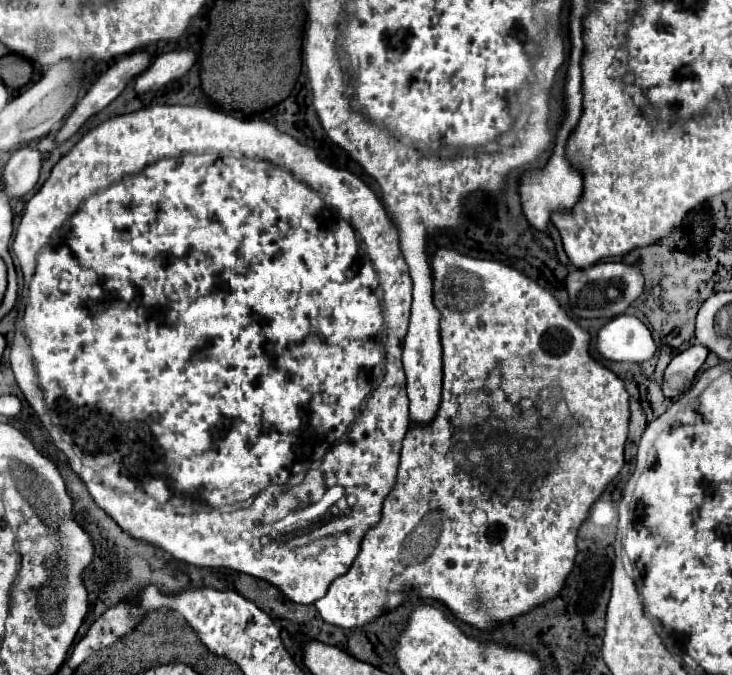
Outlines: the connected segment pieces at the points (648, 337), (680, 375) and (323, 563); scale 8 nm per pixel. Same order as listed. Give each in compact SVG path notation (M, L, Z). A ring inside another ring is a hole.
M618 315L608 321L598 331L594 347L602 359L628 363L648 361L658 349L648 327L632 315Z
M692 345L690 349L676 355L666 367L664 381L660 385L664 397L678 397L686 393L692 387L696 373L706 361L706 357L708 357L708 351L702 345Z
M152 105L128 115L118 115L118 117L102 121L100 125L90 129L72 147L72 151L54 165L46 183L26 203L26 211L20 219L20 225L12 243L12 251L16 259L20 261L24 278L23 290L20 293L22 304L17 309L24 312L19 312L16 317L14 341L10 343L10 365L14 371L16 383L20 391L24 393L26 401L30 403L30 407L43 421L50 420L49 415L44 415L44 411L48 409L52 415L58 417L62 441L70 443L72 447L70 465L76 473L79 471L78 476L83 483L86 483L98 507L102 507L130 537L138 541L146 541L154 547L160 547L168 551L174 559L180 559L184 563L198 565L198 567L228 567L240 573L248 573L252 577L268 581L294 603L310 605L318 601L320 597L324 597L330 583L336 577L344 575L354 563L366 529L378 523L382 503L386 499L384 489L386 487L392 489L396 485L396 473L398 473L398 461L400 461L400 439L404 439L410 425L410 419L406 413L406 375L402 367L402 339L406 335L406 323L410 319L412 279L410 279L404 255L398 247L394 229L390 227L390 219L386 219L386 211L382 211L382 203L376 197L376 193L354 173L328 165L326 161L318 157L318 153L312 147L298 143L294 137L290 137L288 133L282 133L276 125L266 120L240 119L222 110L209 107ZM318 455L324 455L319 467L309 468L300 473L290 471L294 467L298 469L306 467ZM76 457L82 459L84 466L81 470L76 469ZM288 479L298 479L302 482L282 493L281 487L274 483L288 483ZM254 495L257 496L248 508L227 513L217 508L210 508L234 505Z

